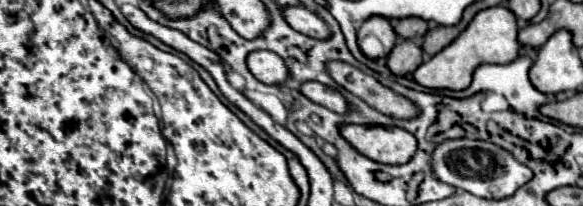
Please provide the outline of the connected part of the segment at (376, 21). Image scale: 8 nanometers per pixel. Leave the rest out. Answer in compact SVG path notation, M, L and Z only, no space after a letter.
M373 16L373 18L365 20L365 22L361 24L361 28L357 30L357 38L363 40L363 38L369 36L369 34L373 34L375 38L381 40L381 44L383 44L383 48L385 48L387 54L389 54L391 48L395 46L397 34L393 32L393 28L391 28L391 24L389 24L387 18L377 18L377 16Z

